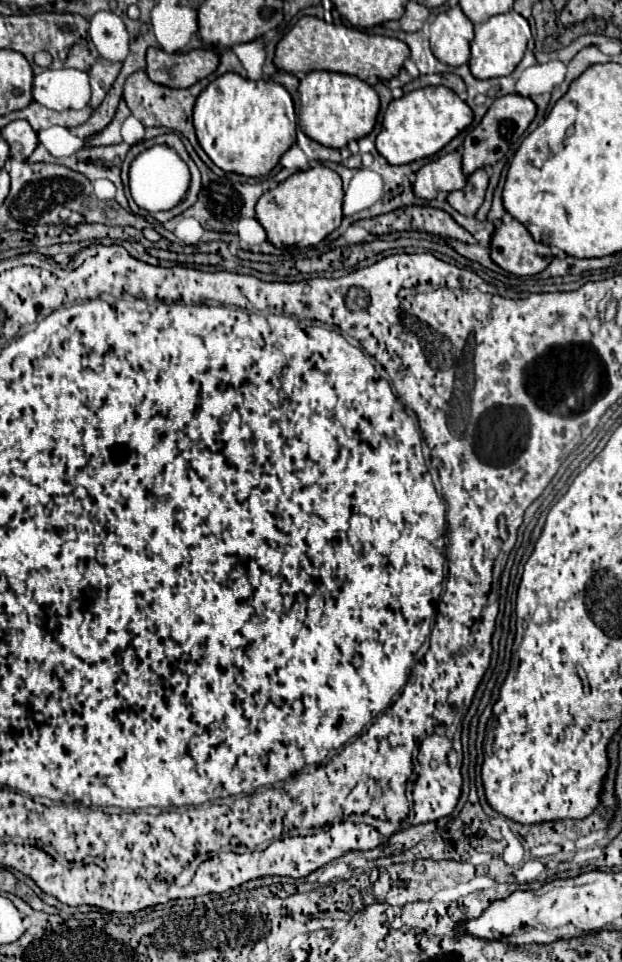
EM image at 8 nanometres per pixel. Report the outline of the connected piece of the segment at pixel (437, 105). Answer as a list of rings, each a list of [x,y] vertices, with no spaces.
[[[424,87],[390,101],[382,129],[376,135],[376,149],[390,165],[404,165],[438,153],[472,123],[472,109],[448,87]]]

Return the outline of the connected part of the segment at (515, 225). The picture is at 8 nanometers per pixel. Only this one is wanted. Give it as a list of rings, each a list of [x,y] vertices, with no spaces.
[[[504,219],[492,233],[490,257],[508,273],[536,275],[548,267],[554,255],[548,245],[534,241],[516,219]]]

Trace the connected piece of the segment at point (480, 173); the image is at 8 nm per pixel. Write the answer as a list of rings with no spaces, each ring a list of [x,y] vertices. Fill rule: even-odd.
[[[478,169],[468,177],[464,189],[448,193],[448,203],[462,215],[474,215],[484,201],[486,187],[488,187],[488,175],[484,169]]]

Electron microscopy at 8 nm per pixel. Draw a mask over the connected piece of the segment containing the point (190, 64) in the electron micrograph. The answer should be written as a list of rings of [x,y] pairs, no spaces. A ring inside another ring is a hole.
[[[148,49],[146,73],[154,83],[186,89],[216,71],[220,55],[214,49],[192,49],[188,53],[166,53],[162,49]]]

